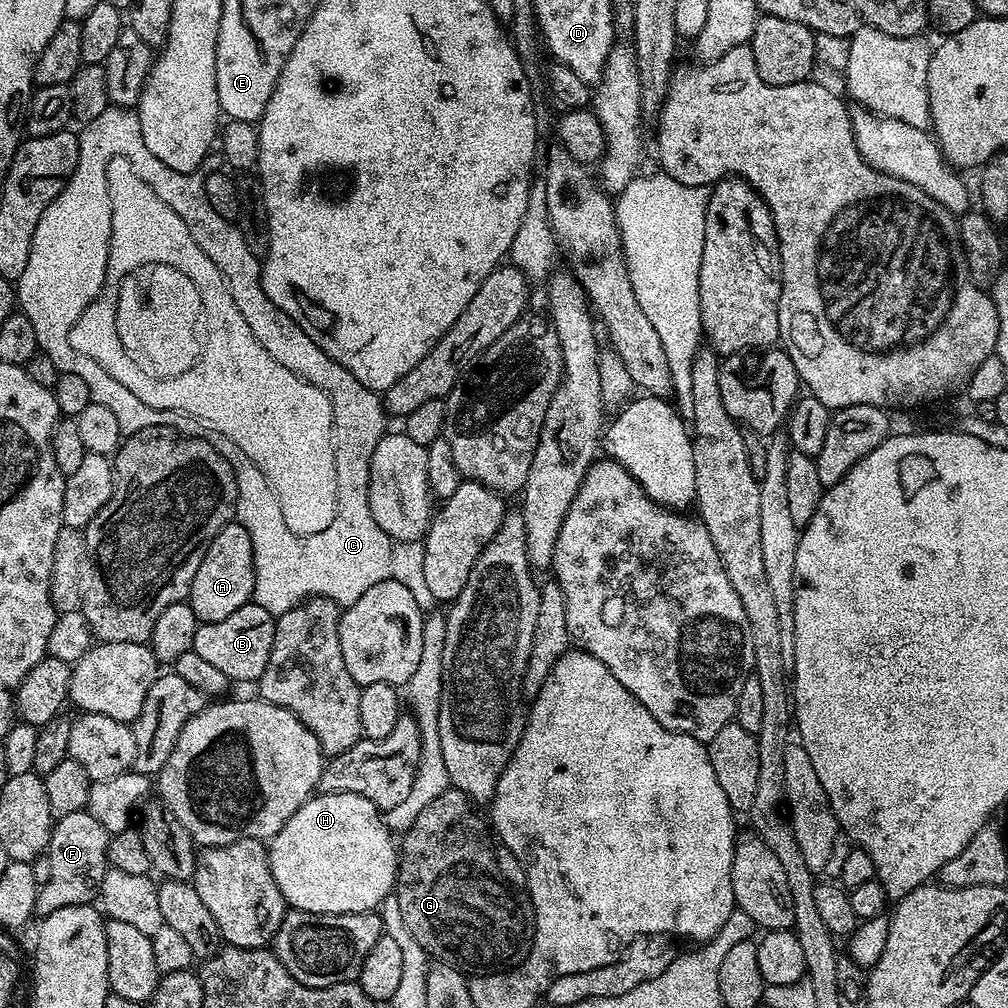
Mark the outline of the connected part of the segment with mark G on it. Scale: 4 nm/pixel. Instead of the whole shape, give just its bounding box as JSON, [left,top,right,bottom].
[394,786,534,973]

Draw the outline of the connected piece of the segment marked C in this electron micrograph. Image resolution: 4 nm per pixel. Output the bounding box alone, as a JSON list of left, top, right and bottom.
[200,227,394,617]

